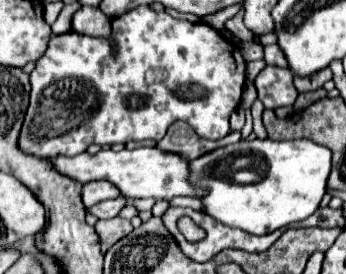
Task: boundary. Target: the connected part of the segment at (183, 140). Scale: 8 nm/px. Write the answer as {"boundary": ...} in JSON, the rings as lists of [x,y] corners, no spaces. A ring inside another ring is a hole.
{"boundary":[[[174,124],[156,146],[160,150],[178,152],[182,158],[194,160],[198,154],[202,156],[202,152],[208,152],[212,148],[226,146],[226,144],[232,144],[238,140],[240,140],[240,132],[230,132],[222,140],[204,140],[204,138],[196,136],[196,132],[192,132],[192,128],[186,128],[184,124]]]}

